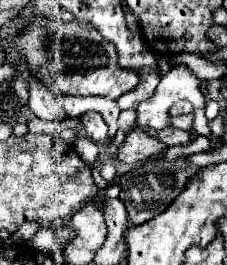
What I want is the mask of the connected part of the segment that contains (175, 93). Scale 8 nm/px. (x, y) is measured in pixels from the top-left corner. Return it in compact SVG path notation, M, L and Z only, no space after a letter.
M175 64L175 66L169 70L169 74L165 74L165 76L161 78L161 82L159 82L155 94L153 94L149 100L145 100L145 102L141 102L141 104L137 106L137 124L139 124L139 126L149 126L149 128L155 128L155 130L169 128L169 126L171 126L171 124L169 124L169 122L171 122L169 108L171 108L175 102L179 102L179 100L189 100L189 102L192 102L196 114L194 115L193 128L199 135L207 136L209 139L211 132L208 126L208 120L205 116L205 98L203 98L203 94L201 94L200 80L197 80L197 76L195 76L185 64Z

